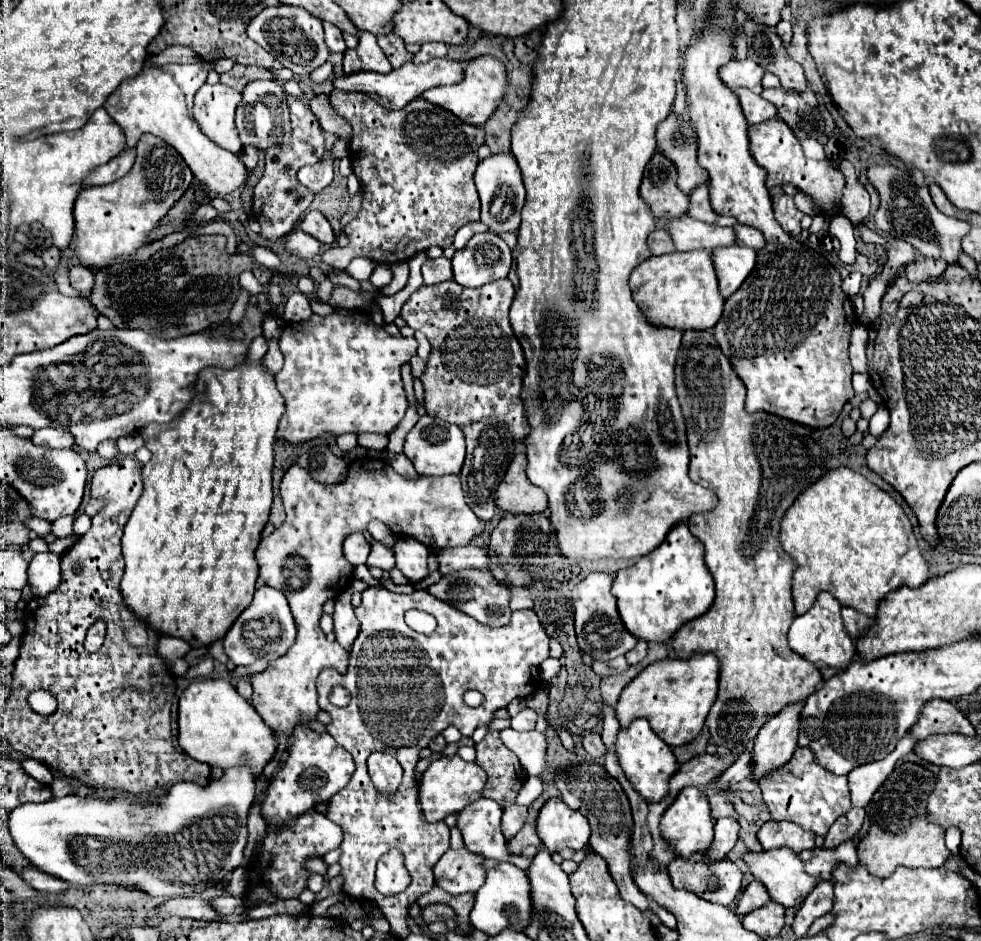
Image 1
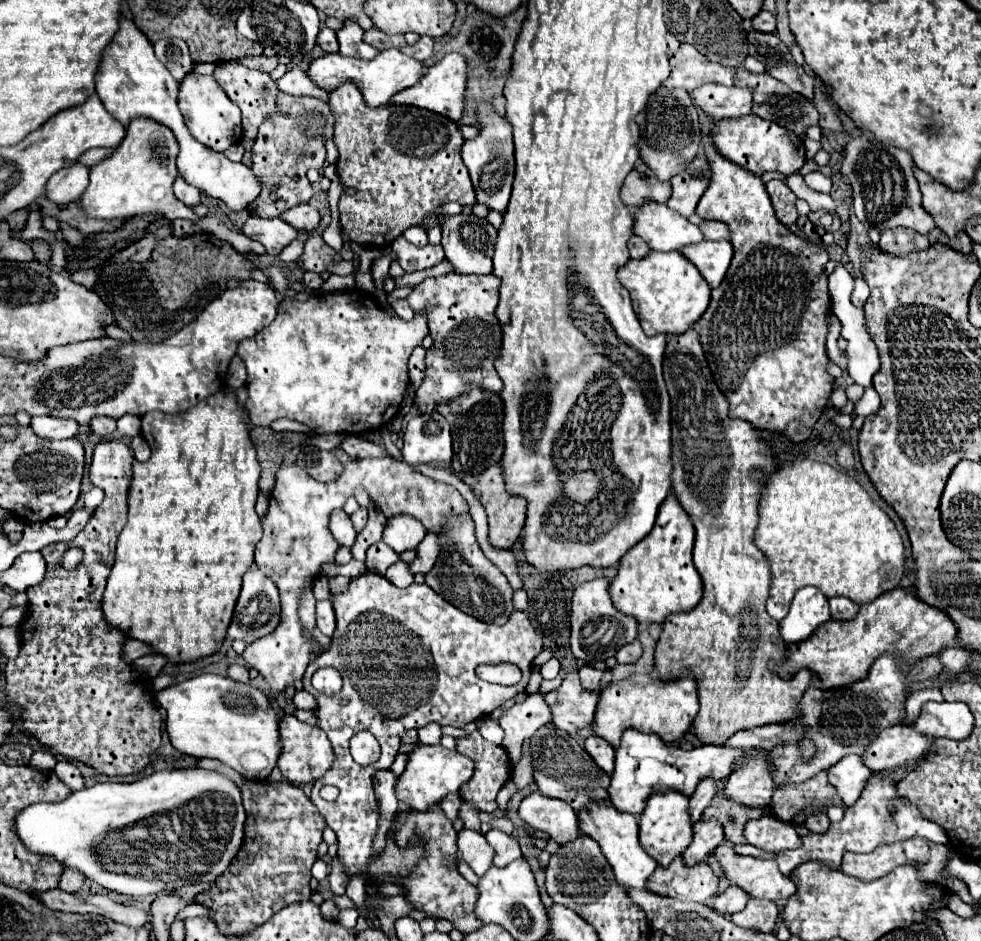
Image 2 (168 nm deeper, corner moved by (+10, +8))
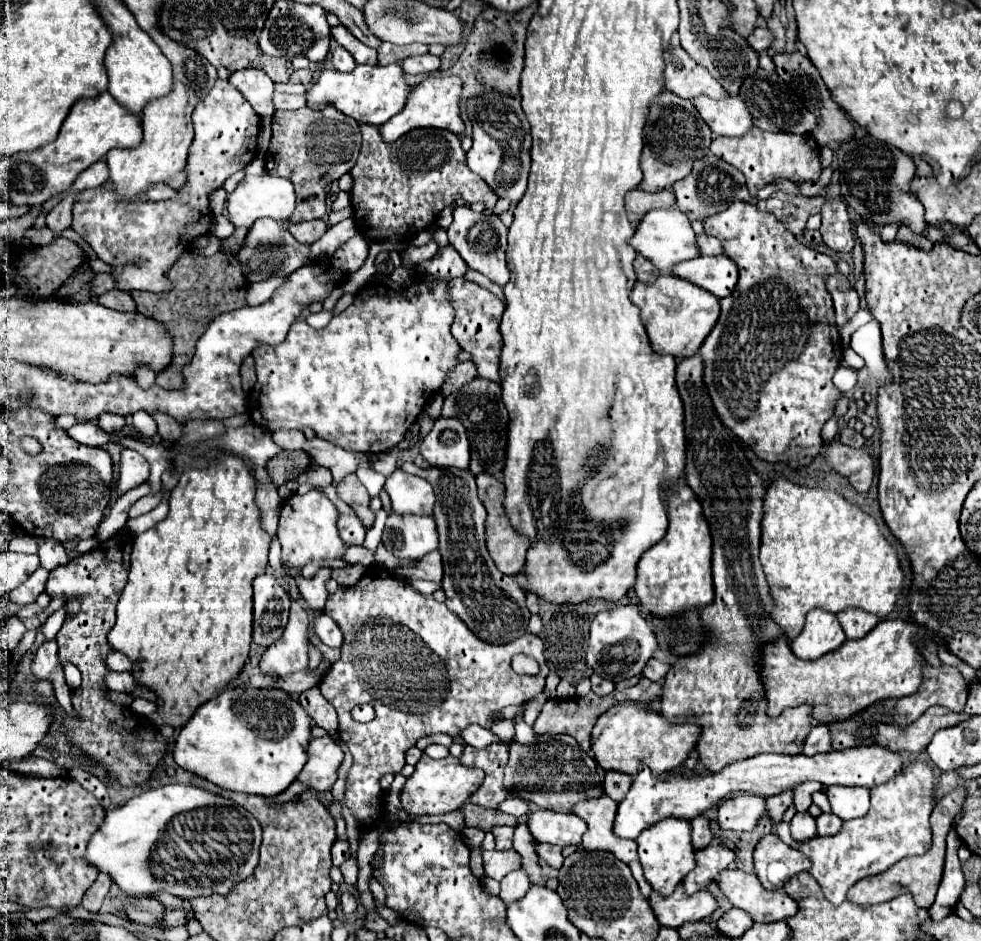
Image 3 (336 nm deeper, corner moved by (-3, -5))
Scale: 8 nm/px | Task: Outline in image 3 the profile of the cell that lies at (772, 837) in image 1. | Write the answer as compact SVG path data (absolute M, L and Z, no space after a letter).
M768 833L754 849L754 869L766 889L782 889L796 873L810 869L810 859L800 851L780 841L776 833Z

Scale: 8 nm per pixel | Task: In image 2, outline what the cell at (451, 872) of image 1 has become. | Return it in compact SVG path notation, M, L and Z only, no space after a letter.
M463 828L459 832L457 848L459 848L457 850L457 862L465 860L475 870L477 876L483 876L491 868L493 848L489 846L489 842L485 840L483 834Z

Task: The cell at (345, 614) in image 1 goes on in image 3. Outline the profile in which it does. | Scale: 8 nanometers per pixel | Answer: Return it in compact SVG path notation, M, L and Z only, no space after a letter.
M326 613L318 615L312 621L312 629L314 633L320 637L320 641L328 647L340 647L342 645L342 631L340 627L332 621L332 617L328 617Z

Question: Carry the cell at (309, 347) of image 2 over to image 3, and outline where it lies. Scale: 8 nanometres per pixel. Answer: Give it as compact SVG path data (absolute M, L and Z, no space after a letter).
M416 273L412 277L412 285L406 287L402 293L396 293L396 291L388 289L386 285L382 285L382 283L368 283L368 287L362 287L356 293L354 303L348 309L344 309L342 313L334 315L324 329L314 329L306 321L296 319L290 325L290 331L288 331L288 335L286 335L286 339L282 343L278 343L278 345L258 345L258 349L254 349L252 357L256 361L258 381L256 381L254 389L248 395L248 413L250 413L250 417L252 417L252 421L256 425L262 425L262 429L268 429L268 431L306 429L306 427L310 427L320 439L326 439L326 441L330 441L330 443L334 443L334 445L338 445L342 449L362 451L362 453L372 453L372 455L384 453L384 451L396 447L404 439L404 433L416 421L416 417L424 409L428 397L440 391L448 371L458 363L456 353L460 351L460 345L450 335L452 319L454 319L454 309L448 303L446 281L434 281L430 277L420 277L420 273Z

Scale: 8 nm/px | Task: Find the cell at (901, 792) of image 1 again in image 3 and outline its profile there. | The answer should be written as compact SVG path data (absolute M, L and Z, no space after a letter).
M942 821L942 845L932 845L920 857L900 859L890 869L886 869L886 871L882 871L878 875L872 875L872 877L864 877L862 881L858 881L856 885L852 885L848 889L848 899L852 903L858 903L858 905L876 905L876 903L882 903L882 901L890 901L896 895L912 893L918 907L930 907L934 903L936 889L940 885L942 871L944 871L944 851L946 851L946 835L948 835L948 831L950 831L950 823Z

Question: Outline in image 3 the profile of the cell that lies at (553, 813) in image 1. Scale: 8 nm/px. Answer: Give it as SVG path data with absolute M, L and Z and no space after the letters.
M538 809L530 813L528 829L538 843L550 843L558 847L580 845L588 825L574 813L554 813Z

